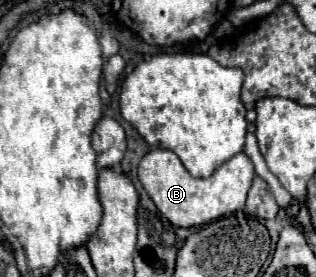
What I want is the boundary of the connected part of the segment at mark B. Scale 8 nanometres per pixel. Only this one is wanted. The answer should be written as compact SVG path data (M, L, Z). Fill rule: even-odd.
M152 149L138 165L138 181L158 211L176 227L194 227L243 210L254 179L254 165L246 153L222 163L210 177L192 177L182 161L168 149Z

